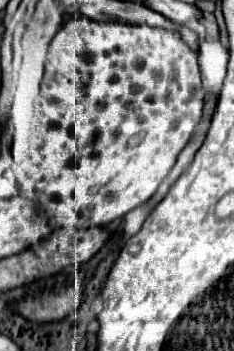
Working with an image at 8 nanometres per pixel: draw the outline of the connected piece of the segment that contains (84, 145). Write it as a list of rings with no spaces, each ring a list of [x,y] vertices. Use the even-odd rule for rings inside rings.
[[[85,16],[71,18],[51,40],[47,62],[45,62],[45,76],[41,82],[41,98],[37,102],[37,136],[31,138],[31,152],[29,158],[17,168],[17,184],[19,194],[37,202],[39,216],[43,216],[51,230],[67,230],[67,228],[93,228],[93,226],[107,226],[113,220],[123,218],[133,208],[145,204],[159,184],[165,180],[169,170],[173,168],[179,152],[189,142],[197,122],[201,120],[203,112],[203,86],[197,68],[197,52],[193,52],[187,44],[177,38],[173,32],[165,32],[161,28],[149,26],[131,26],[131,24],[113,24],[113,22],[95,22]]]

